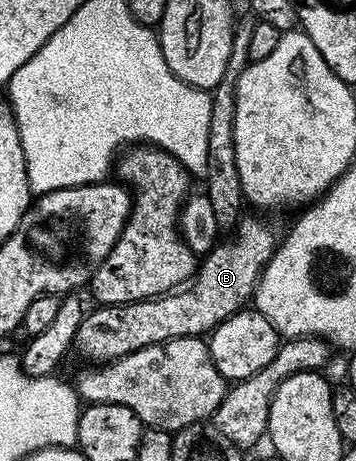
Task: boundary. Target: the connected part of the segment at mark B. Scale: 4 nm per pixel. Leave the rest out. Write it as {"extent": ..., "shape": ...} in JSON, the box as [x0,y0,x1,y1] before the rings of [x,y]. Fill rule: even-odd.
{"extent":[76,215,280,362],"shape":[[[243,215],[232,235],[218,242],[204,256],[185,286],[165,296],[153,296],[150,300],[103,304],[95,307],[95,312],[87,311],[80,322],[80,330],[76,330],[76,352],[86,362],[109,362],[144,346],[163,344],[181,336],[201,337],[213,332],[217,324],[251,303],[264,266],[278,249],[279,243],[280,236],[274,233],[268,221],[258,216]]]}

